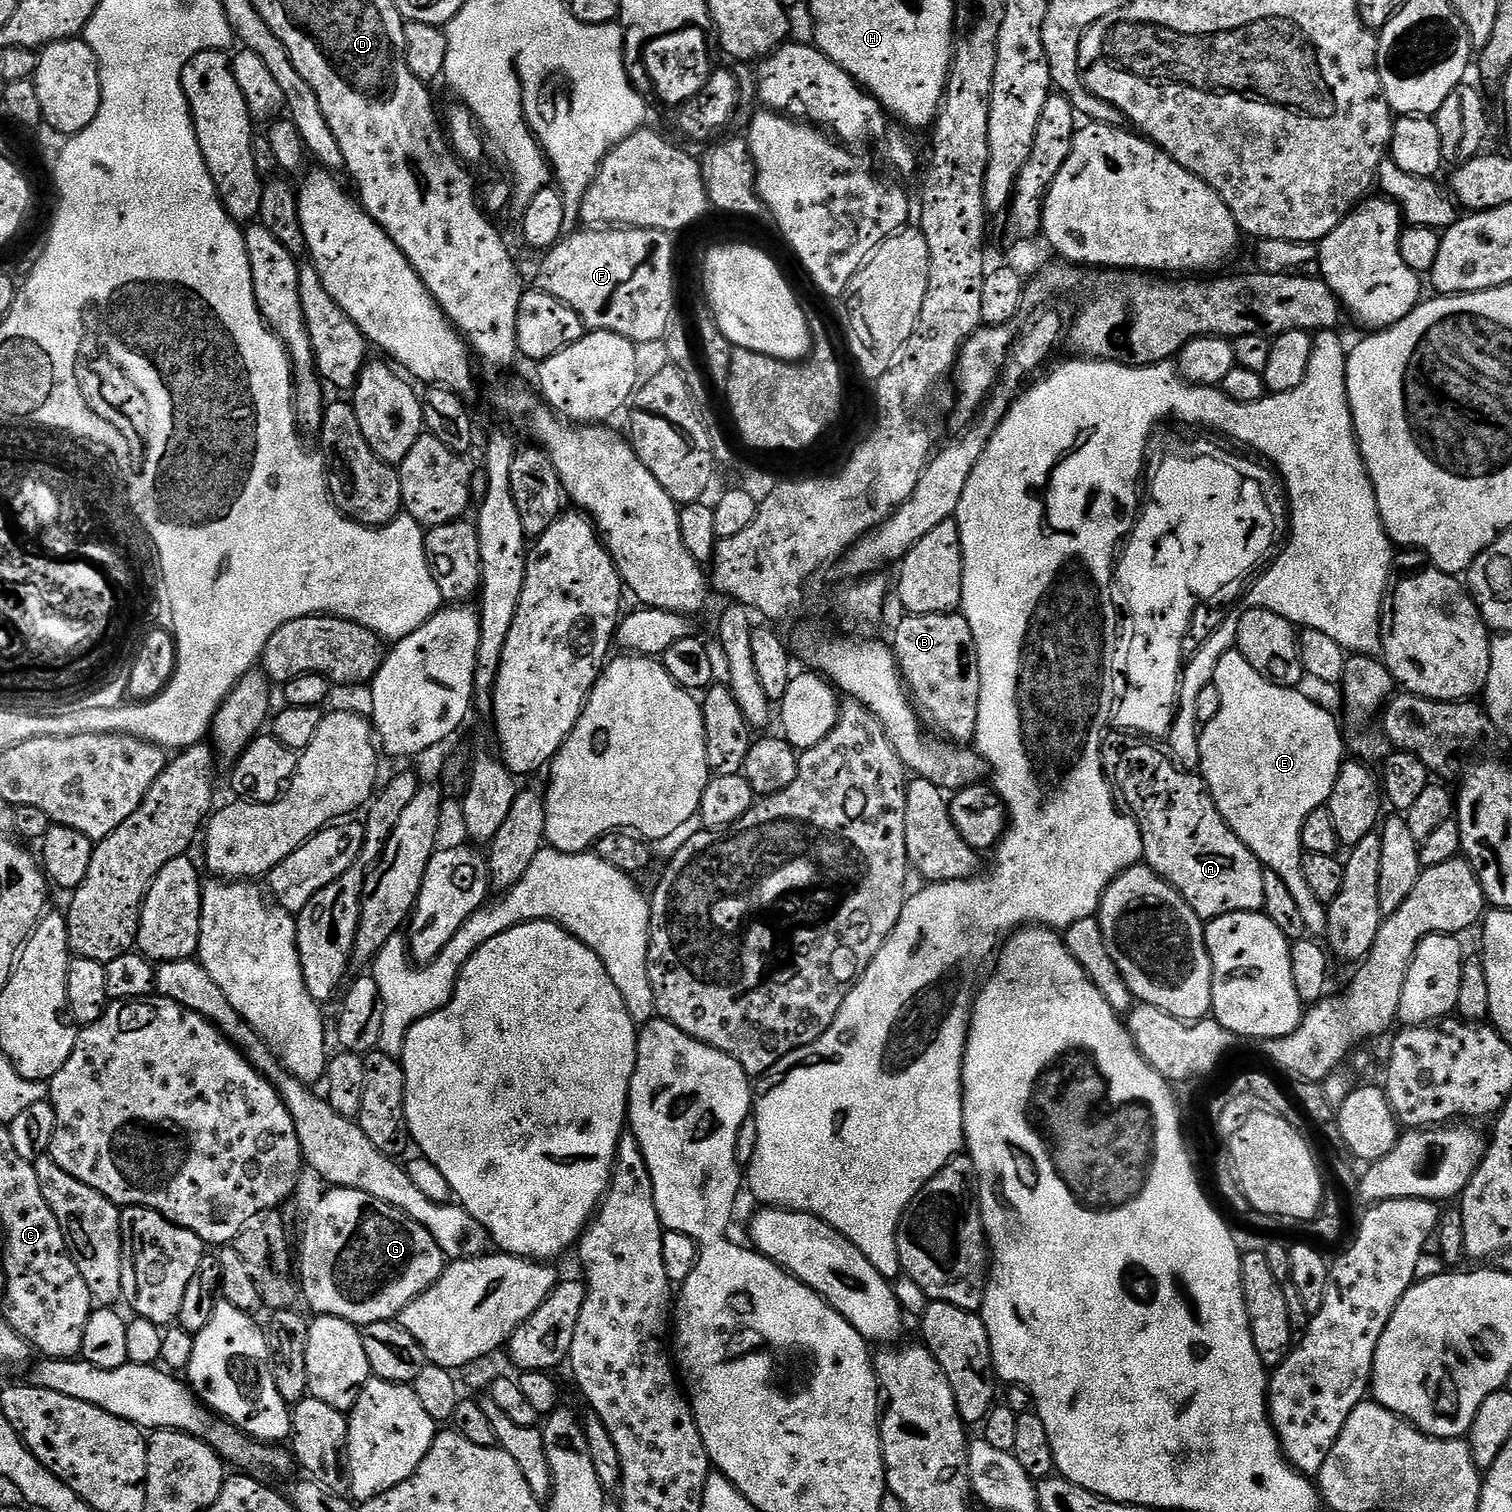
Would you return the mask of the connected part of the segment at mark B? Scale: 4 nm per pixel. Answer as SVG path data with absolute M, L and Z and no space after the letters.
M959 611L901 617L890 647L919 715L927 723L929 720L943 739L961 746L971 745L978 726L980 671L970 622Z

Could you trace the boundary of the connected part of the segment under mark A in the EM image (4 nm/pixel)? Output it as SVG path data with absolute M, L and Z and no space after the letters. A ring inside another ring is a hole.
M1155 762L1149 764L1148 776L1144 772L1137 776L1124 774L1119 791L1119 795L1124 796L1128 803L1127 811L1140 828L1147 867L1153 868L1191 906L1194 914L1198 914L1205 922L1224 916L1227 912L1261 911L1264 907L1262 878L1266 869L1257 856L1230 830L1214 798L1208 793L1204 777L1195 771L1183 772L1180 768L1173 772L1164 772L1168 770L1162 770L1161 765Z

